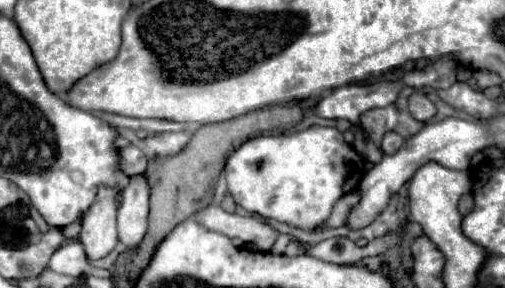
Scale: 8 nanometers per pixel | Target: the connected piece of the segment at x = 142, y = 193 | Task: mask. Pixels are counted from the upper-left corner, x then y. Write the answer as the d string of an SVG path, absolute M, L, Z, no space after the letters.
M146 175L130 177L122 189L122 205L118 207L118 239L126 247L136 247L148 229L148 197L150 187Z

